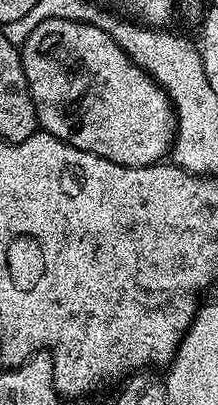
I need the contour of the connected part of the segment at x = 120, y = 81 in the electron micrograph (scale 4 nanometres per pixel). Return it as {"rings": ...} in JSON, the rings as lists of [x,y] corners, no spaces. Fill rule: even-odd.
{"rings":[[[49,19],[40,25],[36,25],[36,29],[32,29],[32,33],[26,39],[26,42],[21,44],[20,50],[22,64],[24,65],[24,77],[28,81],[28,89],[36,109],[38,125],[45,134],[55,135],[60,141],[64,141],[76,149],[87,151],[96,157],[104,157],[116,165],[124,165],[125,167],[150,167],[153,163],[163,162],[171,154],[176,120],[174,118],[174,108],[170,106],[169,97],[145,71],[141,71],[126,56],[124,49],[120,49],[120,45],[116,45],[116,41],[112,41],[112,37],[108,33],[104,33],[104,29],[93,27],[87,23],[68,21],[67,19]]]}

